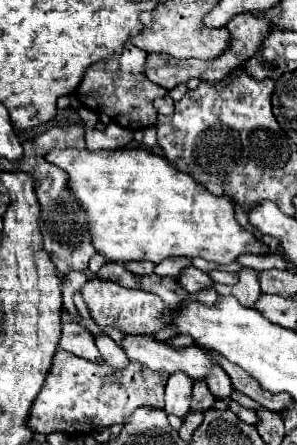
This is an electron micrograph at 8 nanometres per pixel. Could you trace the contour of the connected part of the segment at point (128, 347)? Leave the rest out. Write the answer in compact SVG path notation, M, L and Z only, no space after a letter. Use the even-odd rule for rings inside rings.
M124 336L122 344L124 354L130 362L138 362L150 370L166 370L168 374L184 372L194 380L202 380L210 364L214 364L212 356L202 348L172 348L166 342L158 342L154 336Z

